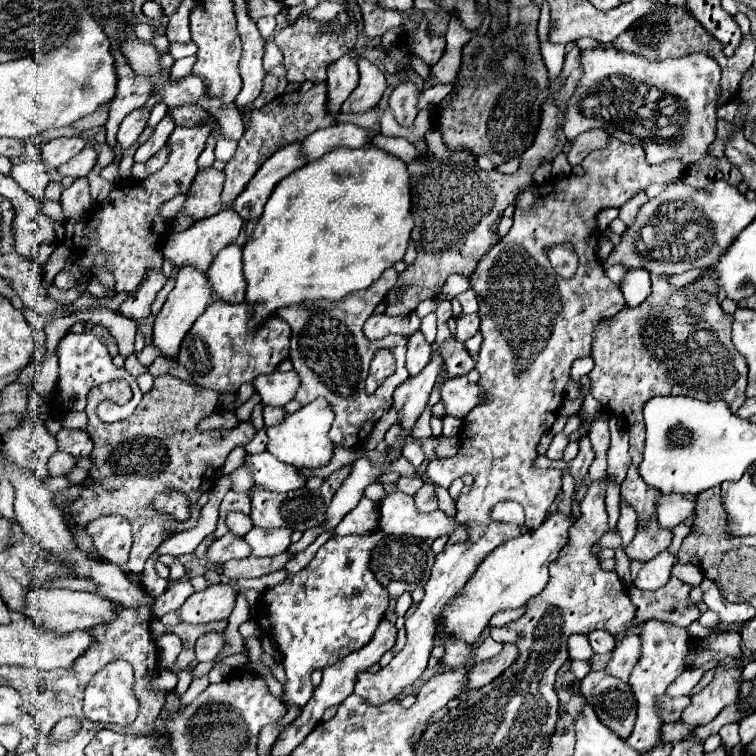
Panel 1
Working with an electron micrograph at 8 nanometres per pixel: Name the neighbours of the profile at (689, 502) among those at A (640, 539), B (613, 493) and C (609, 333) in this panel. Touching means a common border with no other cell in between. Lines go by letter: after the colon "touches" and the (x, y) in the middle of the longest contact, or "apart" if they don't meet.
A: touches (661, 526)
B: apart
C: touches (656, 506)

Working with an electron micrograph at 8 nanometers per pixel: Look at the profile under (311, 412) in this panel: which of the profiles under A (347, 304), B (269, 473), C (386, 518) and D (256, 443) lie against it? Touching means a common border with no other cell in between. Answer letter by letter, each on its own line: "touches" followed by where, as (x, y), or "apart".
A: touches (333, 418)
B: touches (281, 460)
C: apart
D: touches (268, 439)

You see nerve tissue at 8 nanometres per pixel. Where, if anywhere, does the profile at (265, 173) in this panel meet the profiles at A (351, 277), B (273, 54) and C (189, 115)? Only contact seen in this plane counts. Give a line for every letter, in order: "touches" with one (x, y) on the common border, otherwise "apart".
A: touches (278, 183)
B: apart
C: apart

